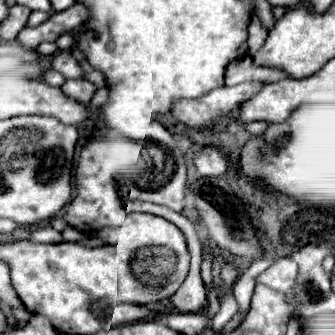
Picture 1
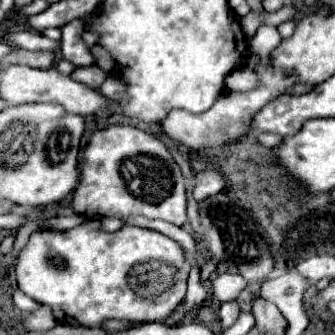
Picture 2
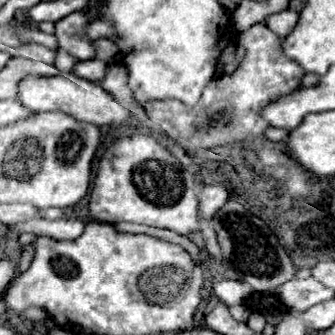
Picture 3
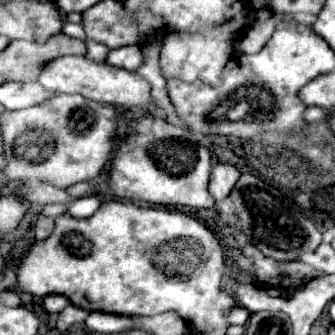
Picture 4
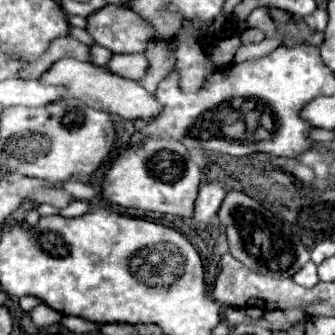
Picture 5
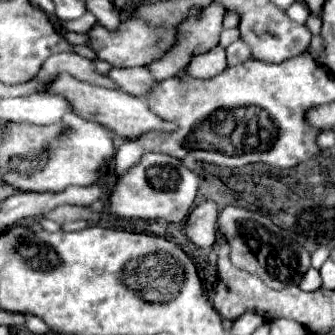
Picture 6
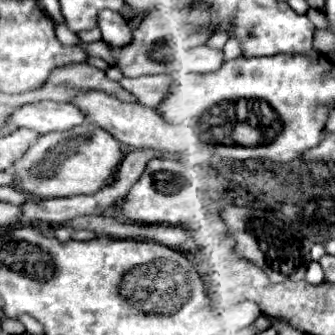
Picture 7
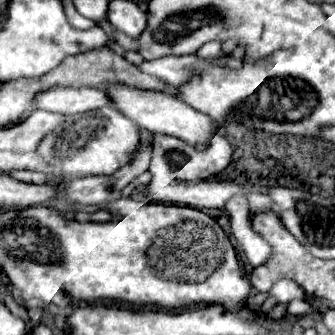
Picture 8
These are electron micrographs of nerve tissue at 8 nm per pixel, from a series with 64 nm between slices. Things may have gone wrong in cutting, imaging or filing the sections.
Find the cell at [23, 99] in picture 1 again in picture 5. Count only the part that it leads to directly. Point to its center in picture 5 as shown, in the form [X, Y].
[100, 88]

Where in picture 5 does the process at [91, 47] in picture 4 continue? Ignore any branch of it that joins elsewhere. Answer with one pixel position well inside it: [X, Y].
[99, 55]

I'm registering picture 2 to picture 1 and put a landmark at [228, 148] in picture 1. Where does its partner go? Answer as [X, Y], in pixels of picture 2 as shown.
[226, 162]

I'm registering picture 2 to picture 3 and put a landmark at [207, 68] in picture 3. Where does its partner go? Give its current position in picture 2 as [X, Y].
[216, 74]

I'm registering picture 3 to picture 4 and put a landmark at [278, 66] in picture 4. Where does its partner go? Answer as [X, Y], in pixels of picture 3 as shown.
[253, 85]

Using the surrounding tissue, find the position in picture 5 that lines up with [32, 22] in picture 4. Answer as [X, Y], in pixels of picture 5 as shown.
[29, 21]

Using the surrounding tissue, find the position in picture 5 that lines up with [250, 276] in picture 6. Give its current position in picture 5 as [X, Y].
[253, 268]

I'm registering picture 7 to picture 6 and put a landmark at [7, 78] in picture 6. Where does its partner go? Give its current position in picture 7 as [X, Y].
[9, 86]

